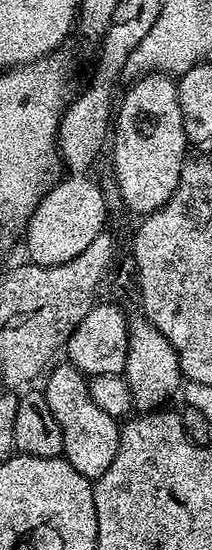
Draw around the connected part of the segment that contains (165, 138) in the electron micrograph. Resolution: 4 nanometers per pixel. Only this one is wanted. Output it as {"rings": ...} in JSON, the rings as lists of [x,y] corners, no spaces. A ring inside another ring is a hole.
{"rings":[[[144,72],[137,78],[140,79],[128,91],[125,89],[119,99],[110,150],[112,148],[112,170],[116,173],[121,200],[134,213],[147,216],[162,209],[170,196],[174,196],[190,143],[182,128],[176,82],[169,75],[159,72]]]}

